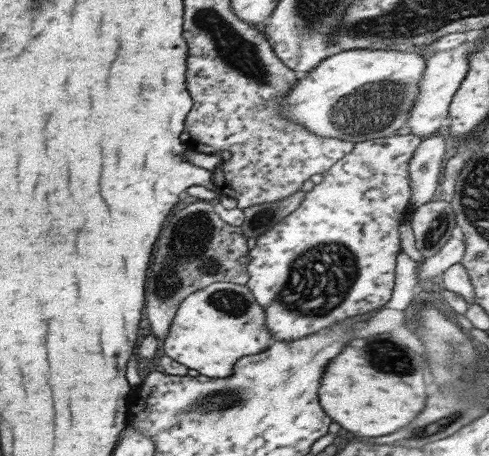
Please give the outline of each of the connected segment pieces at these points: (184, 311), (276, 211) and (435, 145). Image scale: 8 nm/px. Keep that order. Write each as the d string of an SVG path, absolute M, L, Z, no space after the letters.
M215 282L189 295L181 303L170 336L163 342L163 350L193 373L229 378L241 358L261 354L276 342L267 324L265 307L257 301L249 285Z
M297 190L293 195L271 204L255 204L244 210L246 220L242 224L246 238L261 237L269 228L276 226L281 220L297 211L303 201L305 192Z
M437 134L424 137L408 160L410 205L413 209L424 206L431 200L441 179L445 144Z

